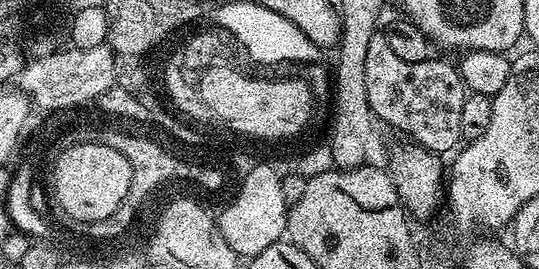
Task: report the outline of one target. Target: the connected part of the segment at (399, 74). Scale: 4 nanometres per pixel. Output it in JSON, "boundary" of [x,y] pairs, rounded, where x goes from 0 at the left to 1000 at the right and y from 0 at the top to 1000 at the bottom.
{"boundary":[[[711,123],[686,138],[686,182],[679,182],[679,361],[686,375],[686,405],[699,446],[705,442],[735,487],[744,487],[776,546],[788,546],[803,569],[844,565],[846,528],[857,506],[857,390],[865,364],[865,327],[852,260],[839,249],[824,219],[803,212],[781,234],[744,227],[724,182],[724,152],[716,152]]]}

